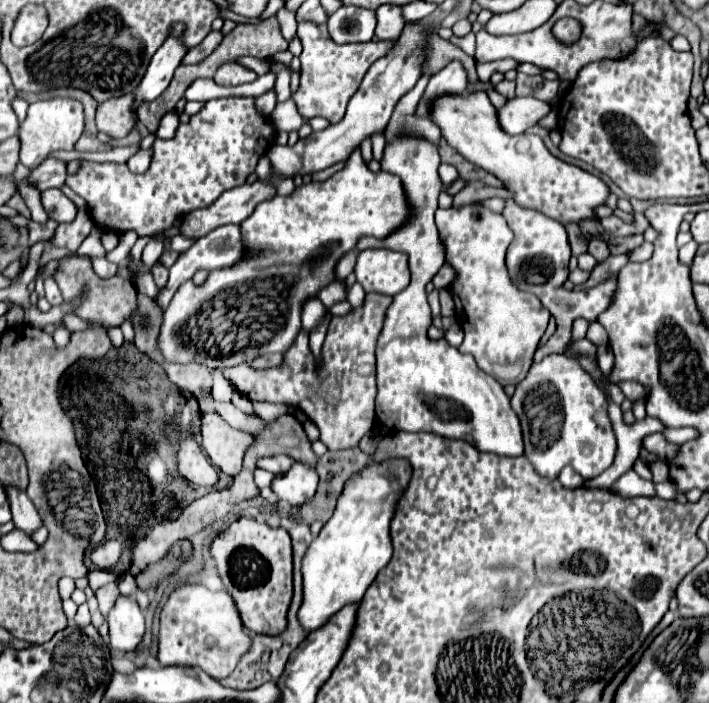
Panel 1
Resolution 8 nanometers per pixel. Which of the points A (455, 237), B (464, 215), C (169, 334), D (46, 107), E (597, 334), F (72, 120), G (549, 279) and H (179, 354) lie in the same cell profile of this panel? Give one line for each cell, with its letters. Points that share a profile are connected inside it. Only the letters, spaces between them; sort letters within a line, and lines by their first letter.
A B
C H
D F
E
G

